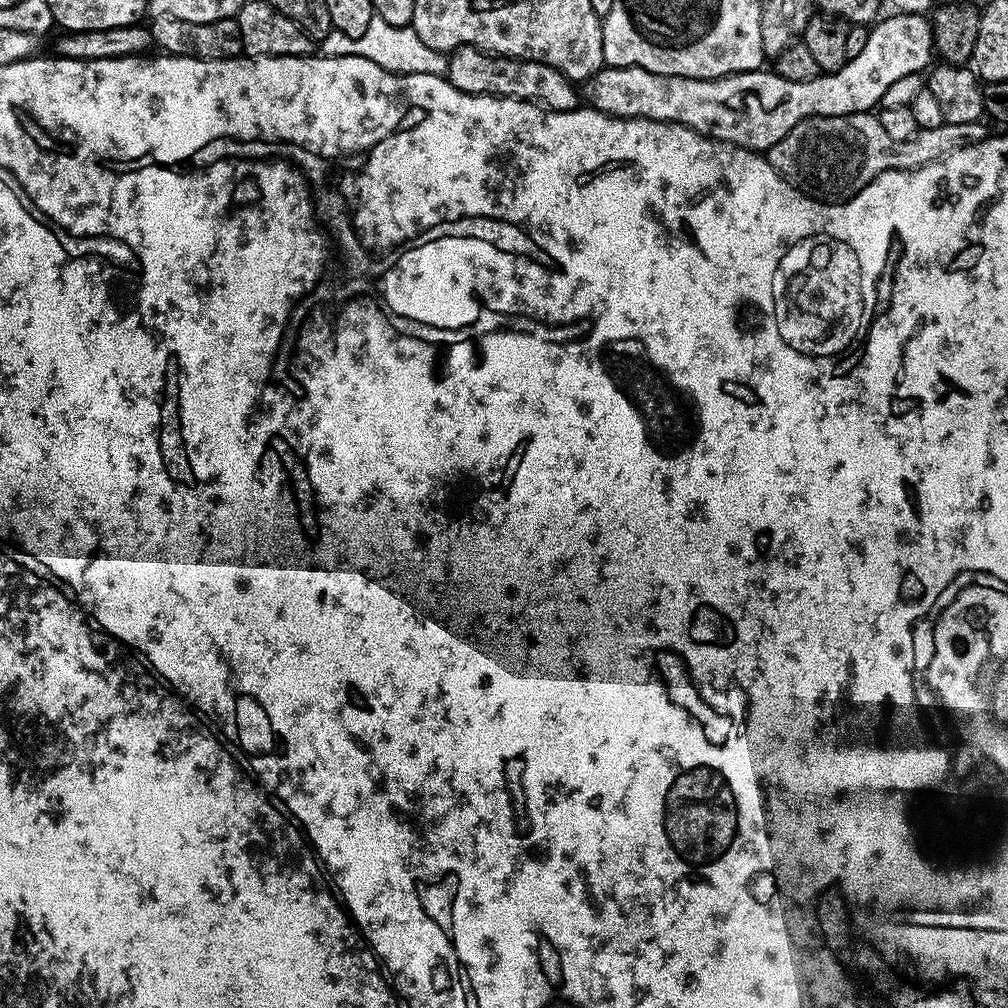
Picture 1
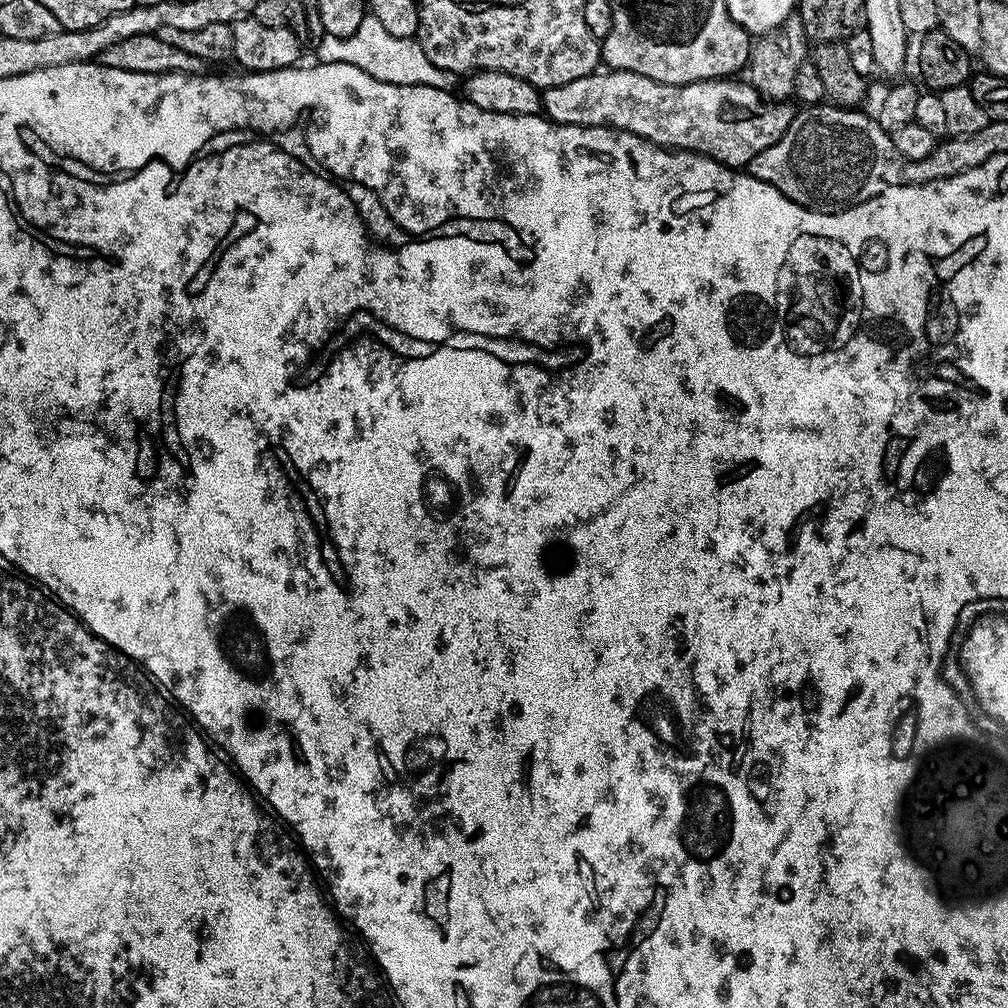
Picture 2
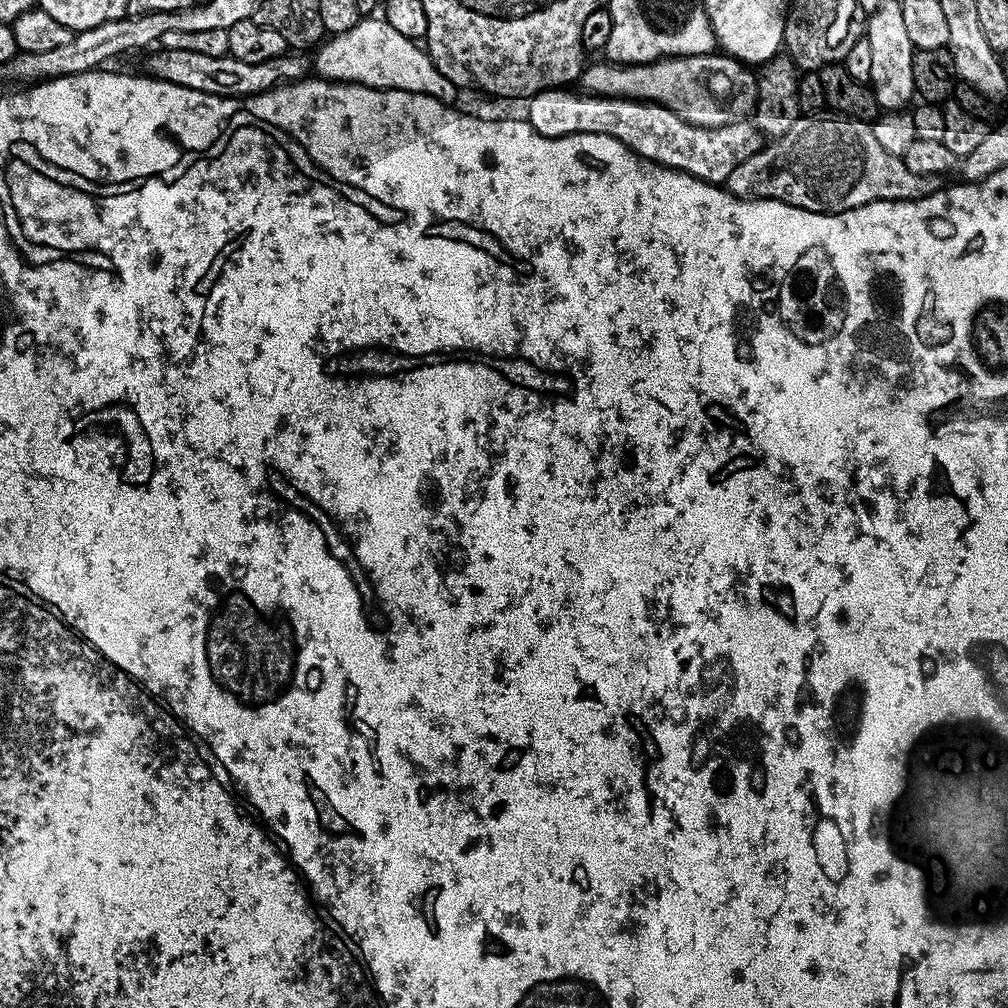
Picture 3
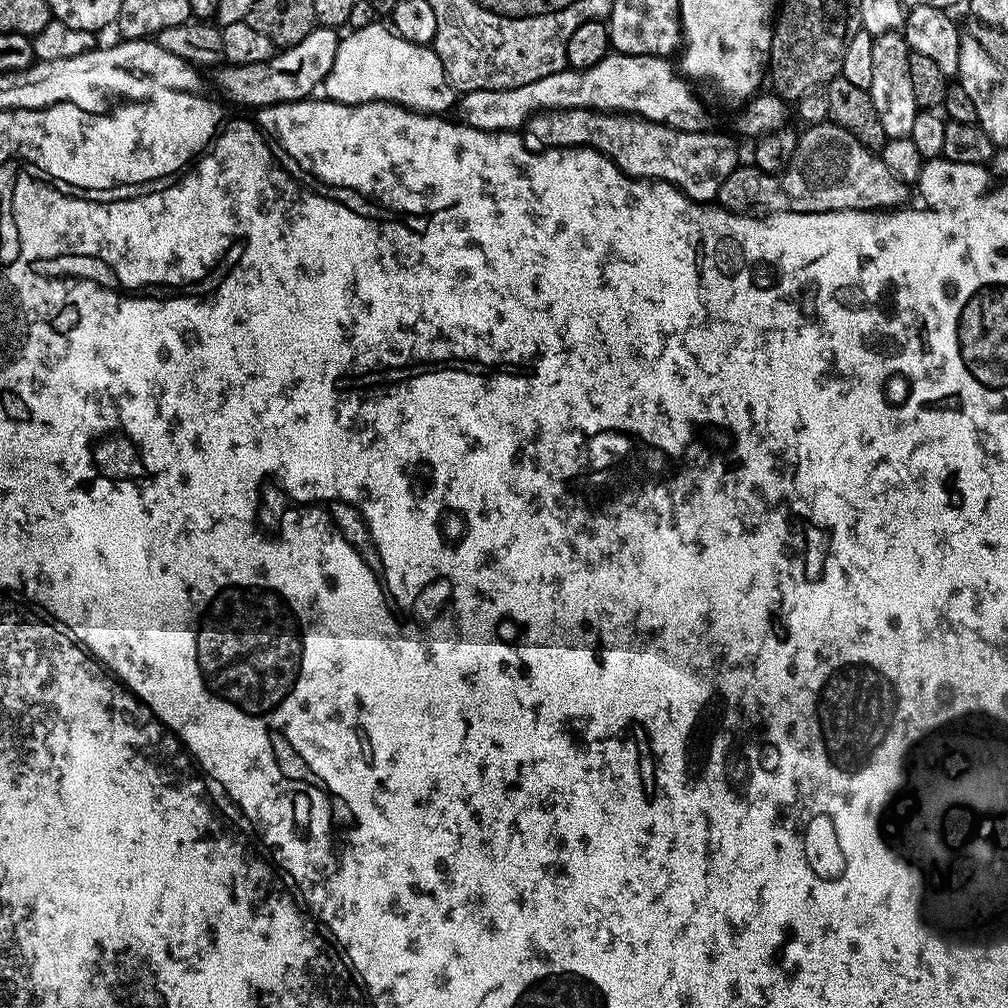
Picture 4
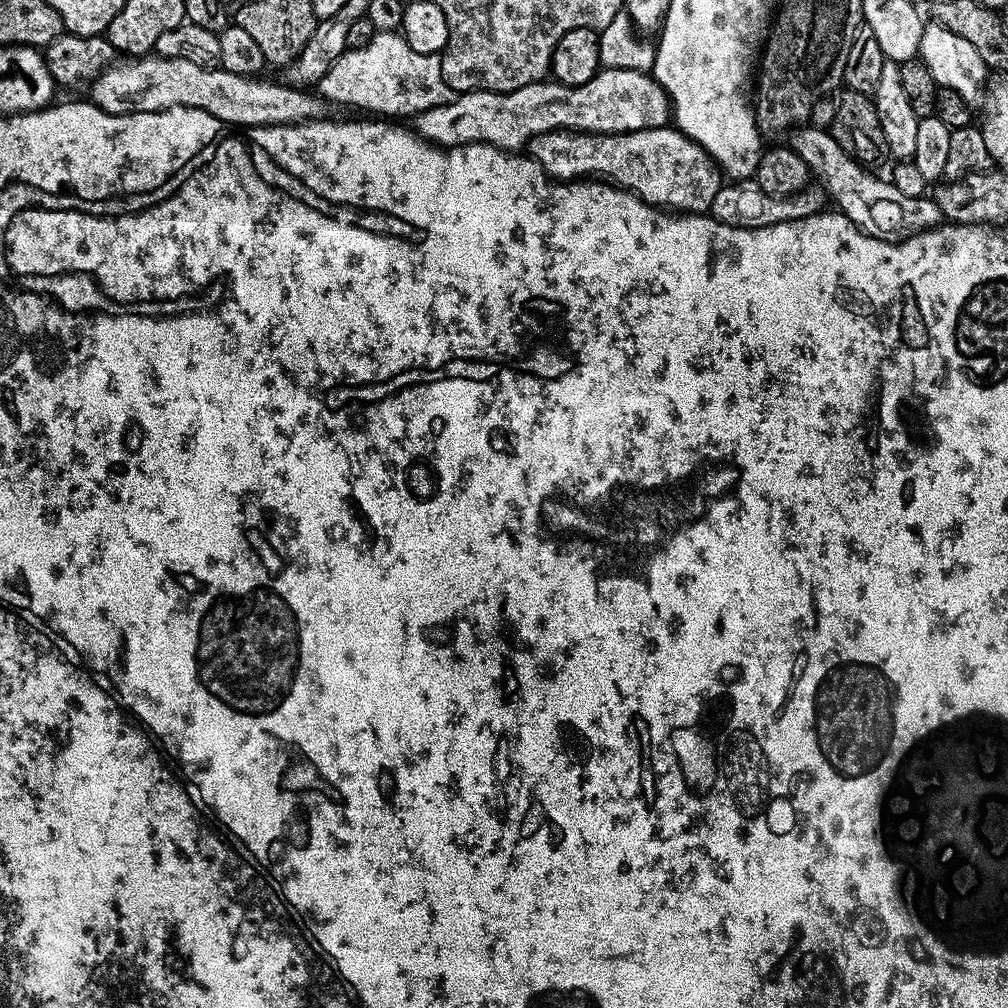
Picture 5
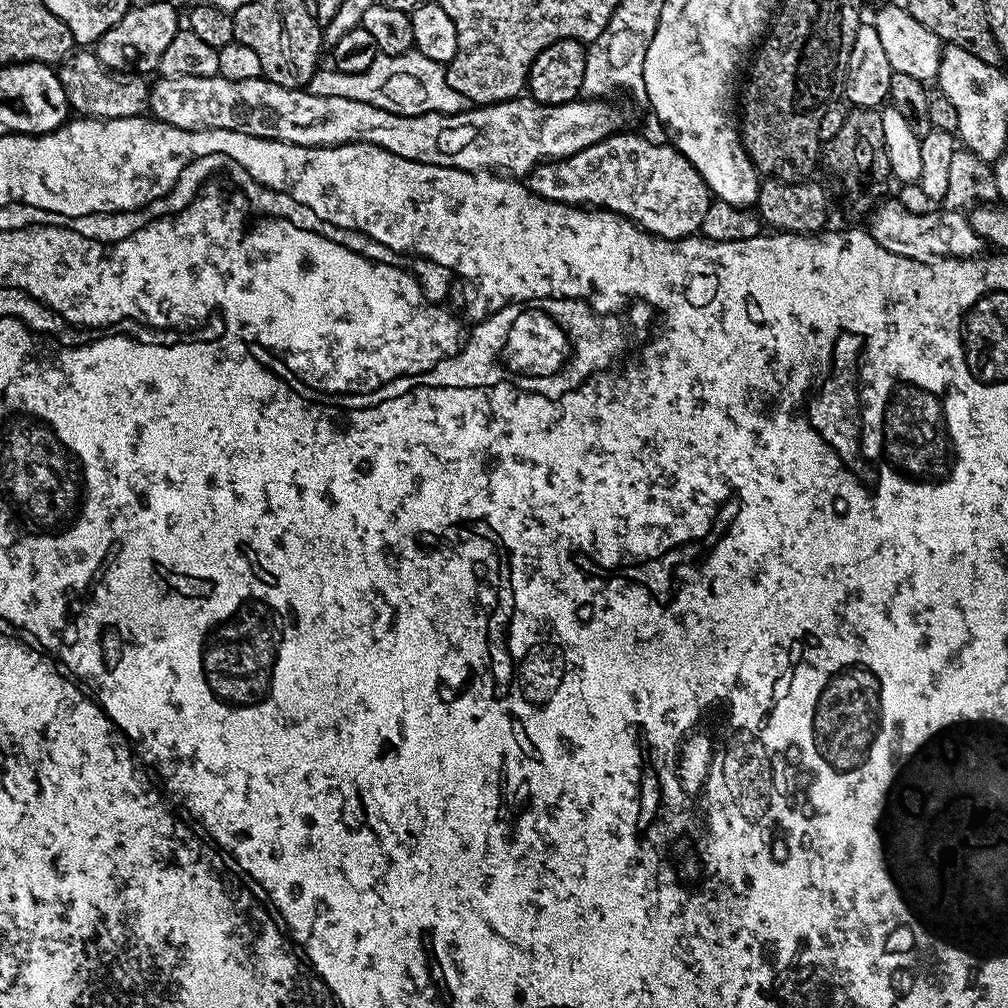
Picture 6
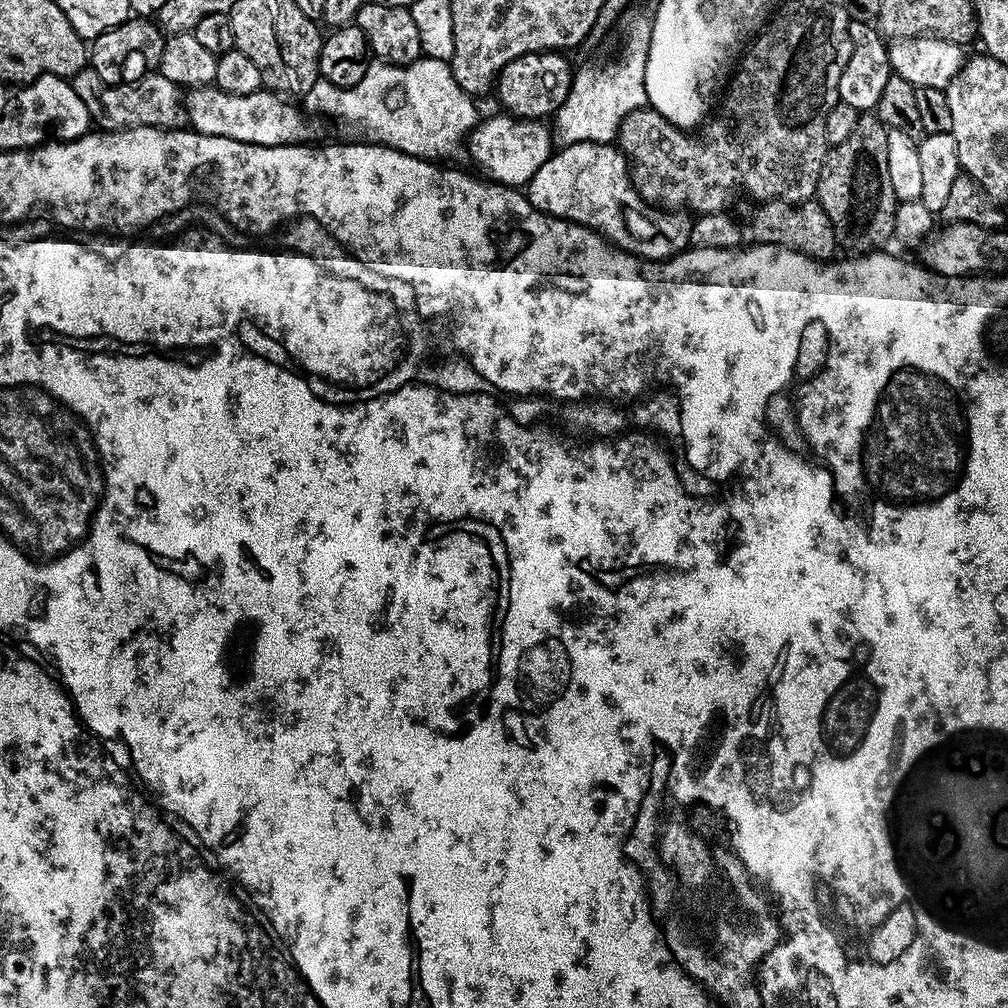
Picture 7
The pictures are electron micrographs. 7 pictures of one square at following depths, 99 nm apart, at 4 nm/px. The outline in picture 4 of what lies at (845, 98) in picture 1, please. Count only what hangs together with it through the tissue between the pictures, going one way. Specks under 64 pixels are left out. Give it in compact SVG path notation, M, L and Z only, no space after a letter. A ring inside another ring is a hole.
M590 110L538 112L526 125L527 135L532 135L540 143L537 145L544 148L593 148L603 156L609 156L616 167L628 176L634 176L638 180L664 180L697 202L715 201L722 182L726 182L726 178L730 178L732 171L741 163L740 152L730 137L723 136L720 132L708 131L683 132L665 124L655 124L653 120L643 120L641 116Z

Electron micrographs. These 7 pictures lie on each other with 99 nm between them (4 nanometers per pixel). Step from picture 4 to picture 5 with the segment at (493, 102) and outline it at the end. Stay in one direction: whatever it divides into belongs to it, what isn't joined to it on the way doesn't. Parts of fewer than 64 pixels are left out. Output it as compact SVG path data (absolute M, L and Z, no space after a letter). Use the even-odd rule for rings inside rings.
M604 68L586 86L568 88L555 82L522 86L513 92L466 92L448 104L434 106L414 117L414 131L421 140L441 149L461 144L489 144L520 150L540 134L567 130L594 132L601 136L662 128L670 120L670 101L649 73Z

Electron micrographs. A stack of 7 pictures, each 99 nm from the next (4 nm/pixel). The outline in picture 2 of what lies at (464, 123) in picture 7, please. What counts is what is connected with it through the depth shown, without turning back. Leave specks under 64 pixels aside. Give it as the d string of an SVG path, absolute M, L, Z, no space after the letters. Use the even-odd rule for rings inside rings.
M371 14L365 15L362 26L358 26L358 30L354 30L354 34L350 34L350 38L338 38L326 34L319 44L315 45L314 52L316 52L315 59L321 64L353 64L358 66L358 70L366 70L366 74L370 74L382 82L405 84L406 86L415 84L434 86L449 90L455 89L456 80L458 84L457 73L447 72L434 66L434 62L430 62L430 58L426 58L420 43L415 39L394 38L394 34L389 34L378 23L378 18L374 18Z

